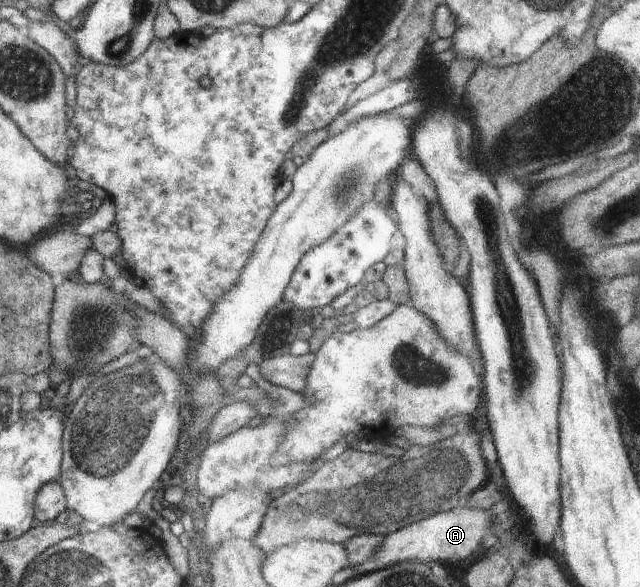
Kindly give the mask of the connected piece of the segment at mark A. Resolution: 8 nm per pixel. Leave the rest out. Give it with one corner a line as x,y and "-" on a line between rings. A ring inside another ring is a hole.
465,504
451,510
435,513
423,520
406,524
401,529
386,534
382,542
373,553
370,560
384,568
403,561
448,561
448,559
468,559
480,543
492,540
493,516
489,510
469,508

